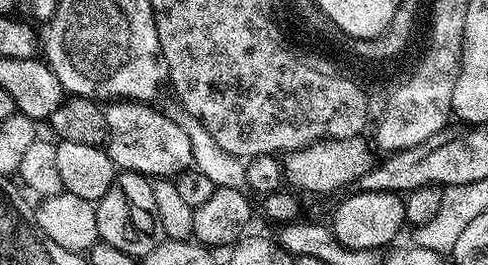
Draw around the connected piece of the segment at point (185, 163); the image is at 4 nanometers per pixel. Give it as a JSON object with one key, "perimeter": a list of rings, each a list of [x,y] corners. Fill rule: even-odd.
{"perimeter":[[[111,102],[105,108],[110,129],[108,152],[115,168],[134,171],[151,180],[173,180],[181,171],[189,171],[194,167],[192,141],[188,141],[188,133],[177,118],[169,119],[155,109],[155,106],[146,103]]]}

